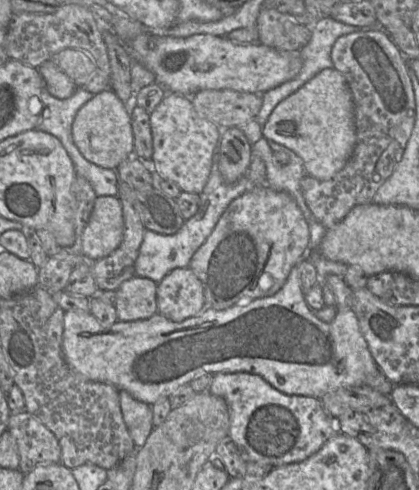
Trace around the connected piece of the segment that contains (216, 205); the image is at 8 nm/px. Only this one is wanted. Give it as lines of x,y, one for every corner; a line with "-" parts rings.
218,143
214,150
213,163
208,182
203,191
199,194
199,209
193,217
185,220
177,233
173,235
162,235
147,229
145,230
143,242
139,249
139,255
135,262
136,276
148,278
155,283
159,283
172,270
188,267
191,258
212,233
229,204
252,188
247,175
234,184
226,183
219,170
219,158
220,145

